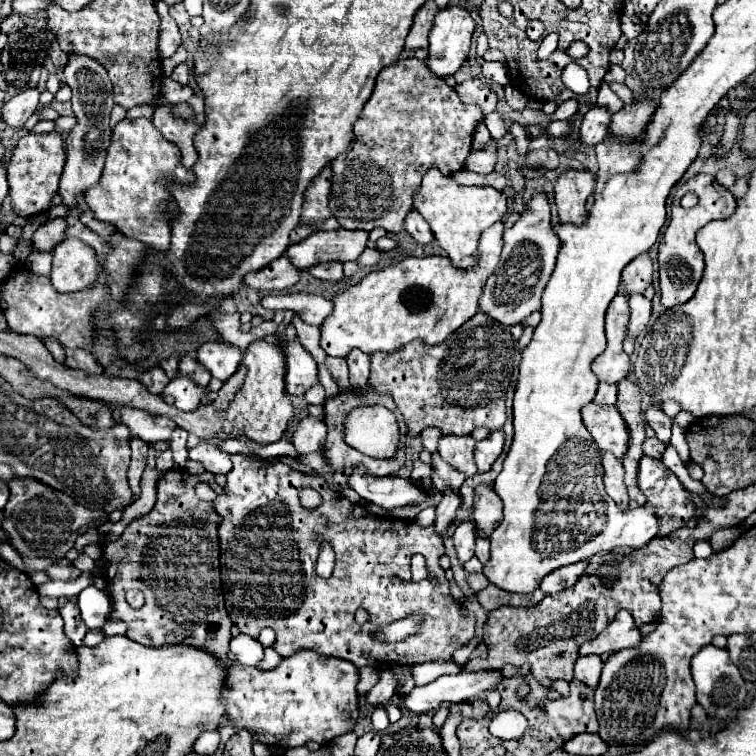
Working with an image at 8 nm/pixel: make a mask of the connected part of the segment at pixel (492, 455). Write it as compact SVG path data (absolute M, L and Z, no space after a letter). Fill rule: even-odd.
M491 431L491 435L483 441L477 441L475 447L475 463L479 467L479 473L485 473L491 469L493 461L501 455L503 451L503 441L505 441L505 433L499 431Z

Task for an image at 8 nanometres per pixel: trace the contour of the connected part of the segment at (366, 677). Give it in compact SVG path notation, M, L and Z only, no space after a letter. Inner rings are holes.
M365 667L365 669L361 669L361 679L359 679L359 683L357 683L357 693L359 693L359 697L363 697L363 695L373 687L373 683L377 683L377 675L379 675L379 671L377 671L375 667Z

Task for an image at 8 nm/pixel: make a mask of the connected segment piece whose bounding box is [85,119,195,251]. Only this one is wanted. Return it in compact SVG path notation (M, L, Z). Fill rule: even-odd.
M123 119L113 129L101 183L85 193L85 203L99 221L113 223L125 237L143 241L155 251L167 251L171 239L171 221L179 207L171 197L169 185L191 185L193 173L177 173L181 153L151 123L151 119Z

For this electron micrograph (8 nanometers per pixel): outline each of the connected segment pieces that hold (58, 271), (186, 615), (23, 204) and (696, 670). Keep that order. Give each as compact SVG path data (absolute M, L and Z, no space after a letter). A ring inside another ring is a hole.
M67 237L53 249L51 283L59 293L73 293L91 287L97 273L97 255L83 241Z
M205 503L201 507L205 511L205 527L193 527L193 523L145 523L145 515L131 521L125 531L115 541L103 543L103 569L105 569L105 591L111 597L111 615L109 621L123 621L127 623L127 637L131 641L143 643L143 645L167 645L167 643L187 643L203 647L211 653L215 653L219 659L225 659L229 653L229 641L231 641L231 617L225 609L223 601L223 583L221 583L221 571L219 571L219 541L217 541L217 525L221 517L213 511L211 503ZM129 589L139 589L145 595L145 605L141 609L133 609L125 601L125 593Z
M57 131L51 133L27 133L19 139L13 157L7 167L9 195L13 199L13 207L23 217L33 217L41 211L47 211L53 195L59 187L59 177L65 165L65 145L63 137Z
M715 645L701 647L701 651L697 651L697 655L691 659L691 675L697 685L697 703L705 709L709 717L727 719L745 707L745 681L739 669L731 663L729 653L725 649L719 649Z

